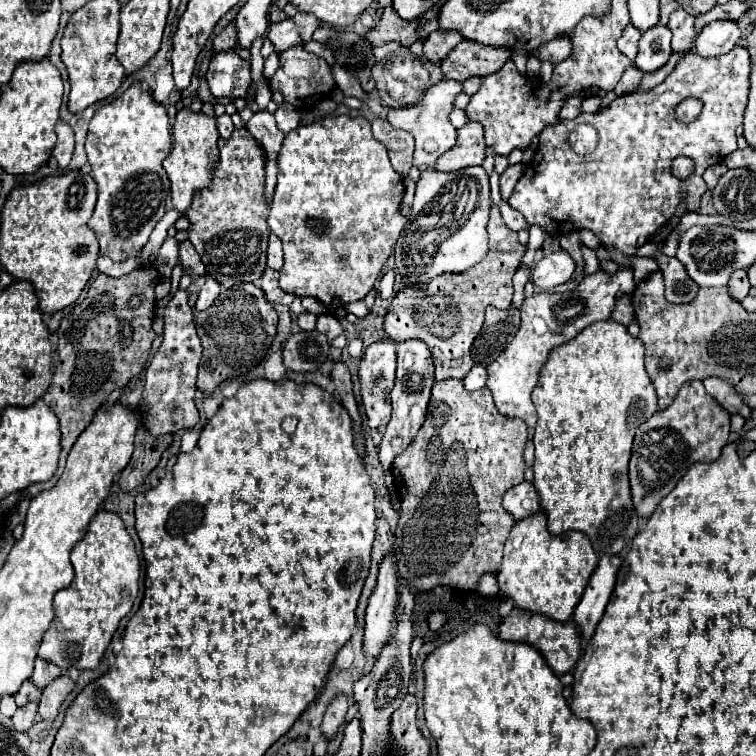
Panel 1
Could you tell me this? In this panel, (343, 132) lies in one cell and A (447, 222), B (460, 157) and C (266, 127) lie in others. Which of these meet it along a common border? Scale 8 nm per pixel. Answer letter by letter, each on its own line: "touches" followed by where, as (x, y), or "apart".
A: touches (400, 234)
B: apart
C: touches (277, 168)

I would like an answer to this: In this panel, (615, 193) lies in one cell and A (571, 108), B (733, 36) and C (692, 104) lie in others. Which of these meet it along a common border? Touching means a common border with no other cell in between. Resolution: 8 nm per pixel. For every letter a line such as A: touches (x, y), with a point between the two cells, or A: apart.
A: touches (573, 118)
B: touches (714, 55)
C: touches (680, 102)

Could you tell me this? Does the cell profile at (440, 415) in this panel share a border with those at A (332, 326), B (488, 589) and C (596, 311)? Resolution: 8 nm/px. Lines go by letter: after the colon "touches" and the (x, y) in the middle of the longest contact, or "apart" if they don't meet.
A: apart
B: touches (482, 576)
C: touches (501, 412)

